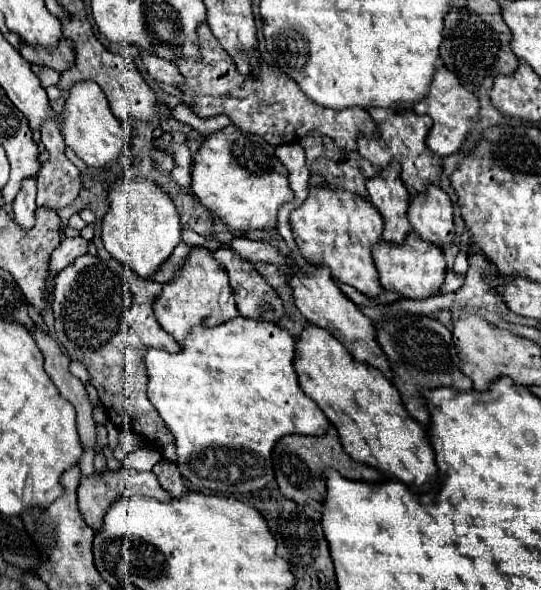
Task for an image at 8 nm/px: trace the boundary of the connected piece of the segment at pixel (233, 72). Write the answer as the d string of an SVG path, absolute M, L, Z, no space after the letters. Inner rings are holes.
M207 24L199 26L199 46L201 60L177 60L177 68L187 82L183 86L185 104L189 104L197 116L209 118L227 114L237 128L265 136L265 140L273 146L297 142L307 132L321 132L343 150L357 150L357 138L361 136L375 140L377 124L369 112L363 112L363 108L351 108L351 112L327 112L327 108L319 108L313 100L309 100L295 80L287 78L283 72L267 66L265 62L259 66L259 72L241 76L231 56L221 48Z

